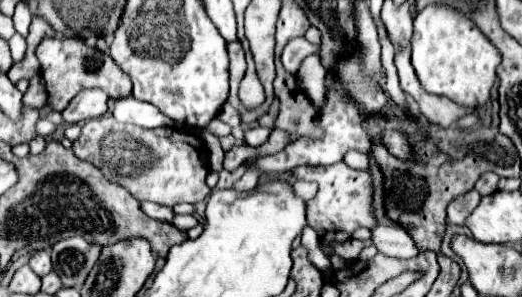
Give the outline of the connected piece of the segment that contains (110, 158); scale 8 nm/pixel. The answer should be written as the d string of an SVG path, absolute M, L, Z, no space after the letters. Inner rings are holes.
M103 115L83 123L83 133L73 143L73 153L79 159L97 165L107 179L123 185L137 201L175 207L179 203L199 203L211 193L205 185L209 149L205 147L205 141L193 133L181 133L167 127L141 129L121 125L113 115Z

